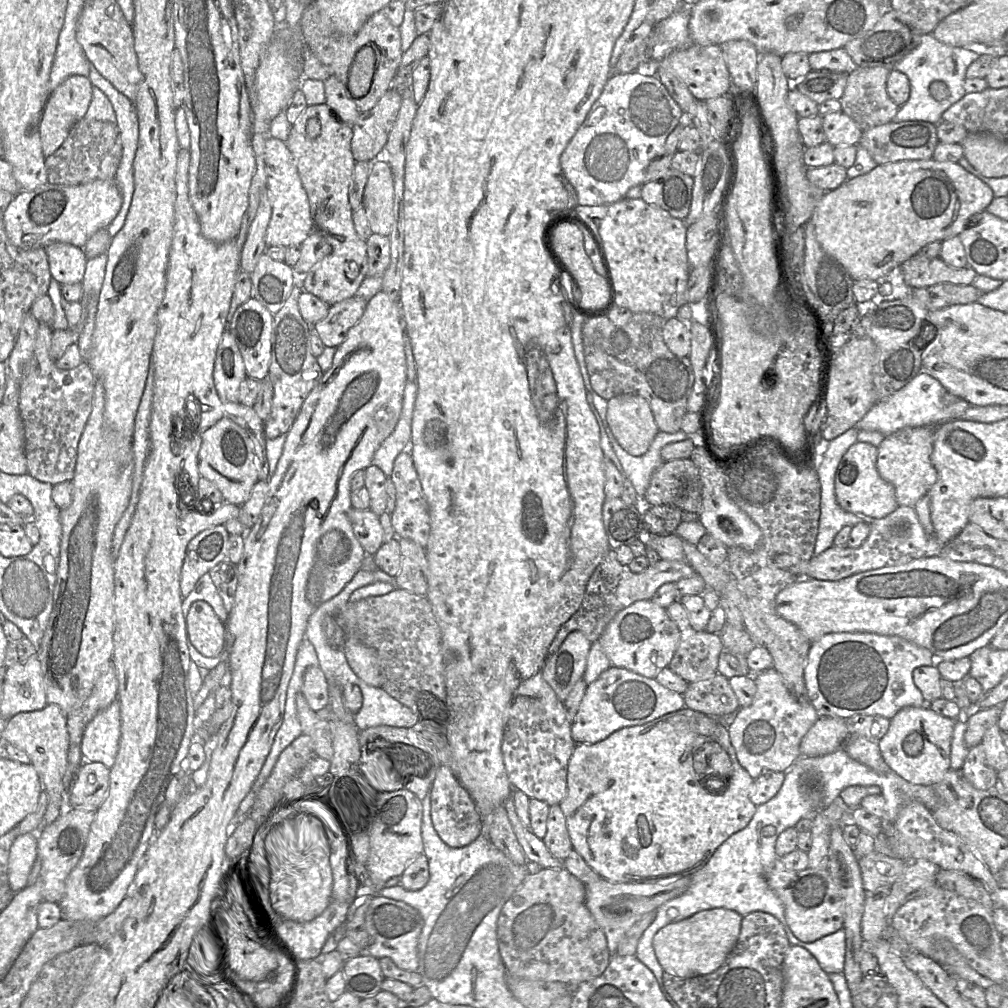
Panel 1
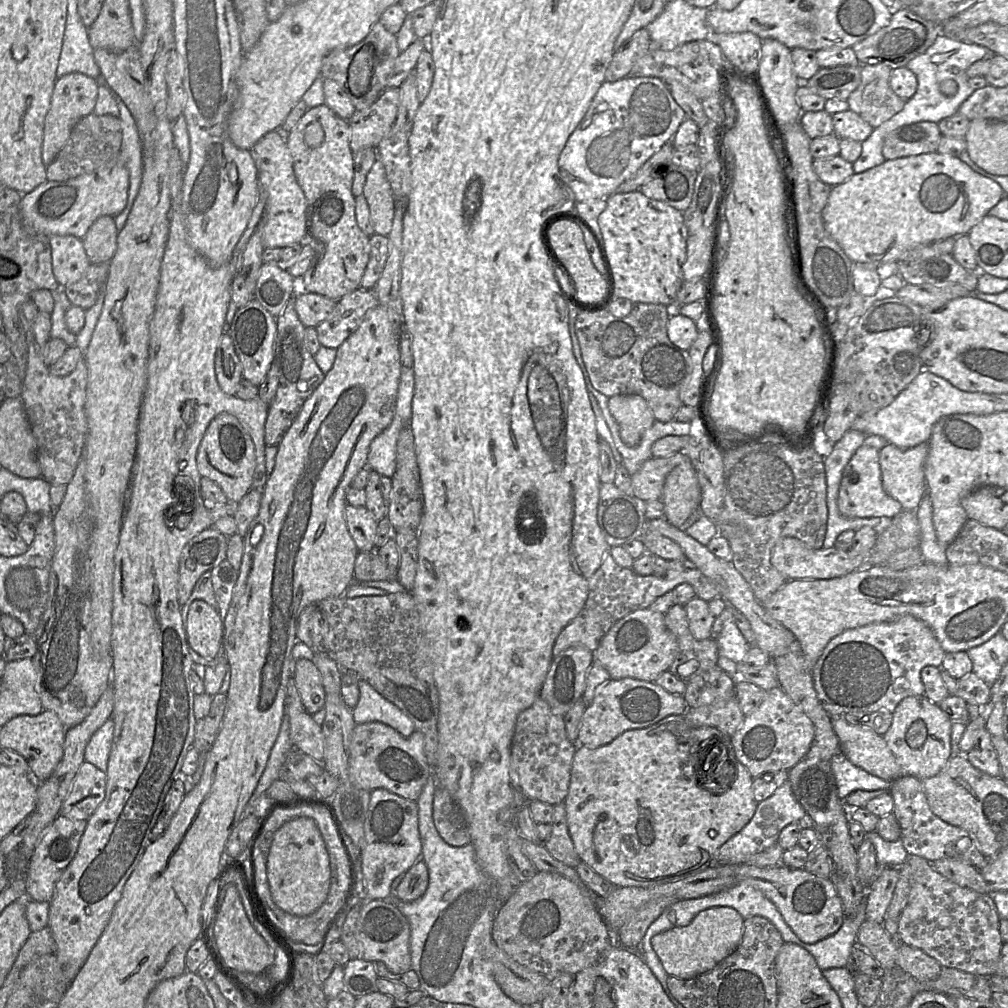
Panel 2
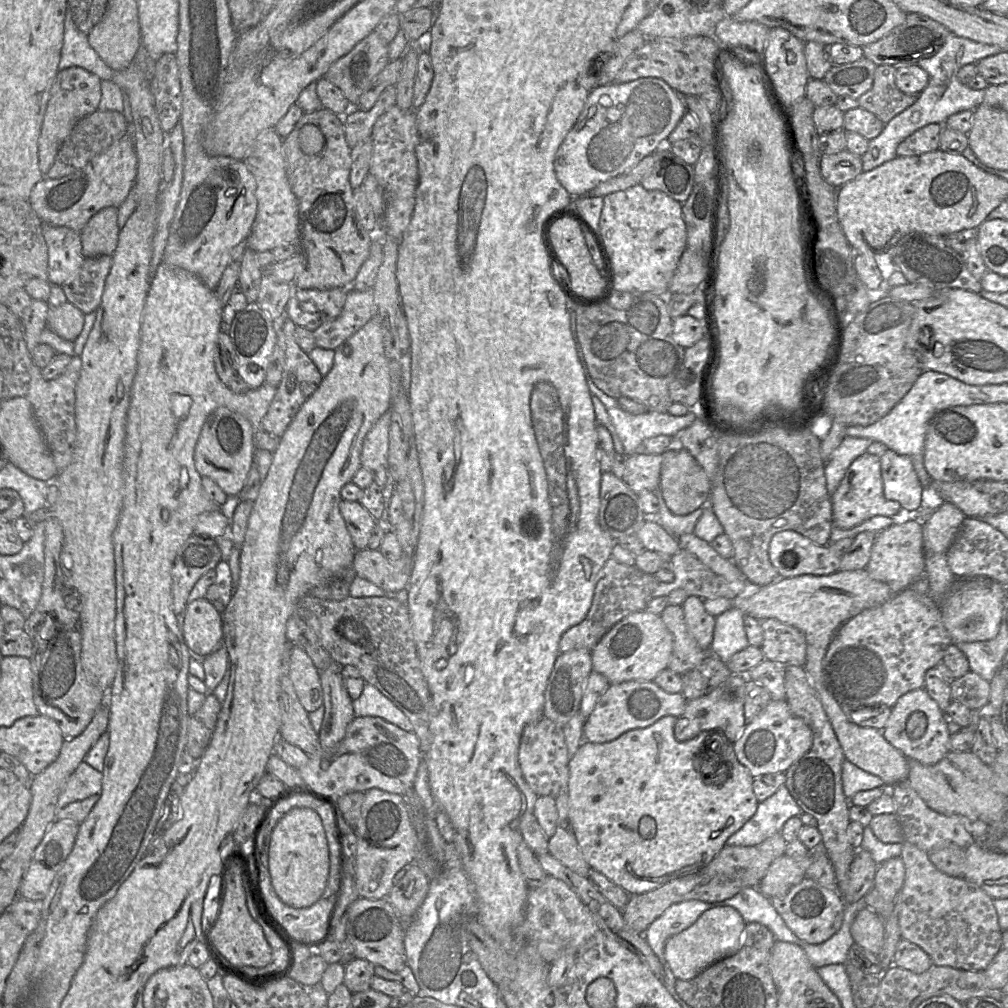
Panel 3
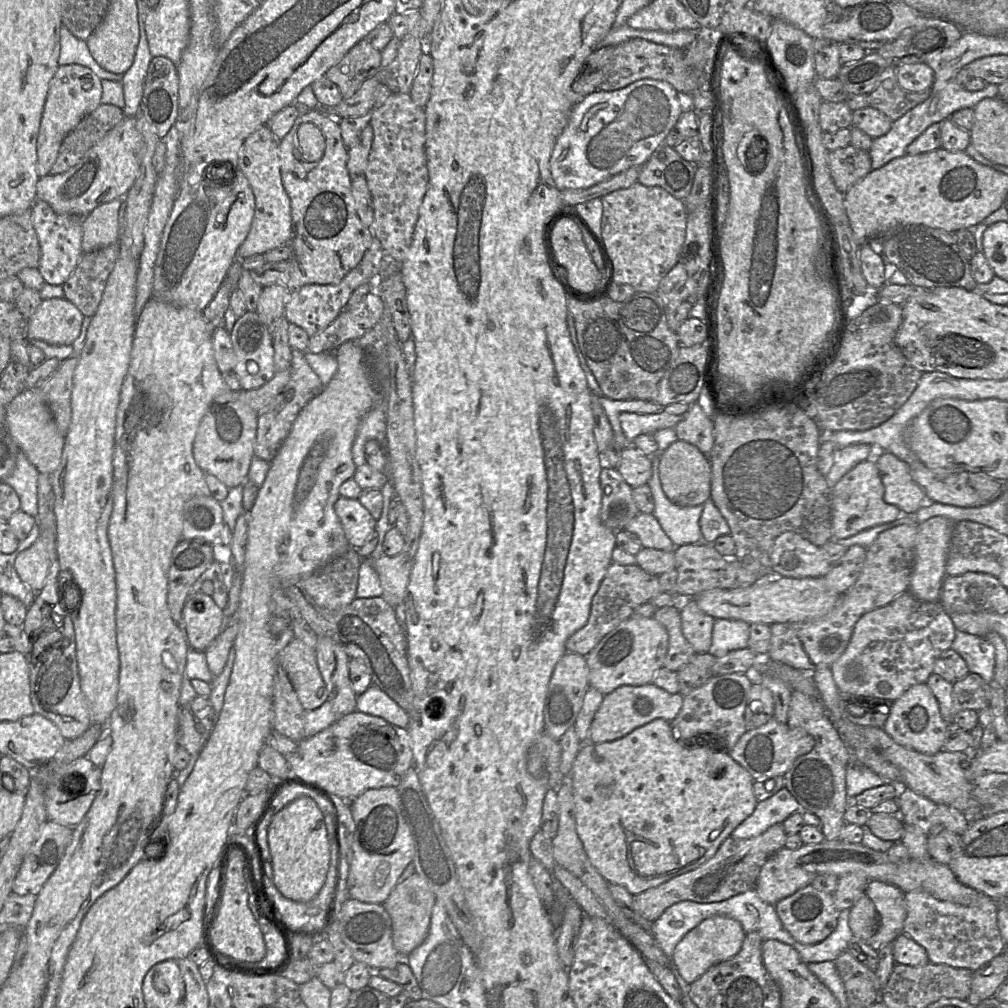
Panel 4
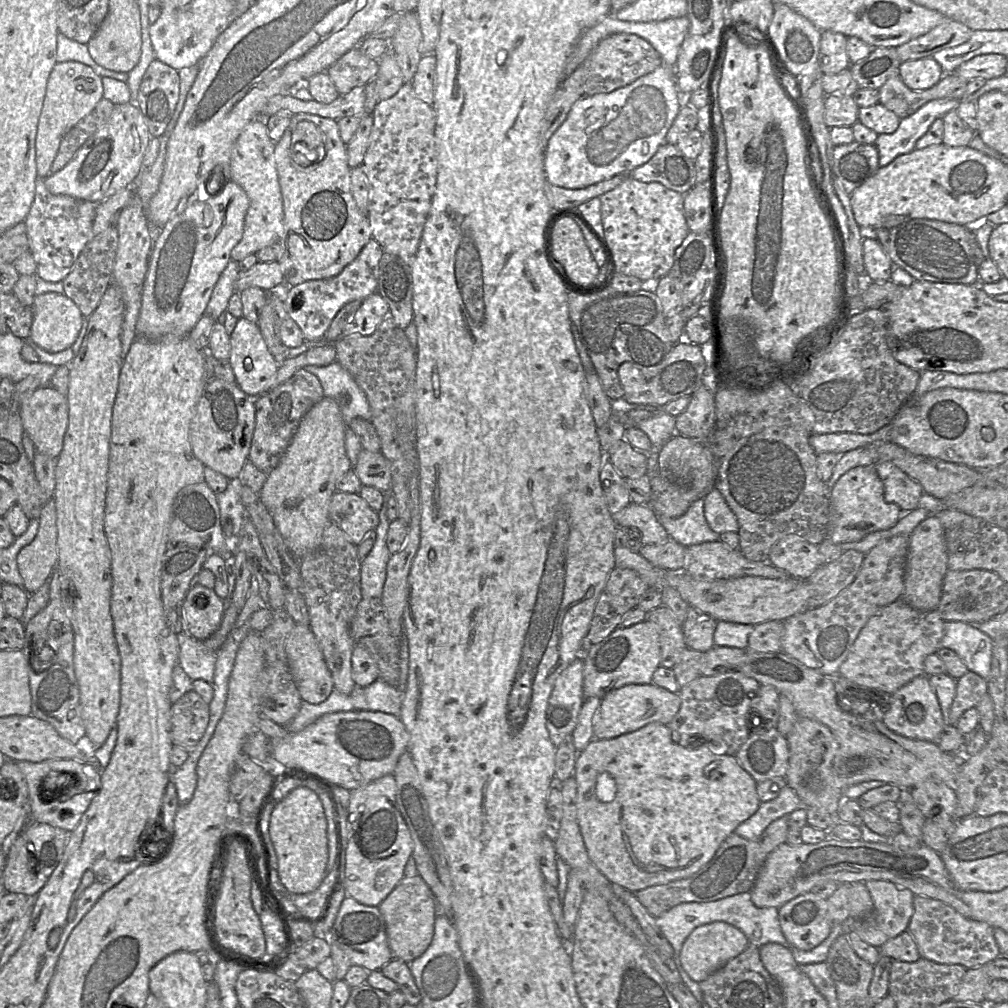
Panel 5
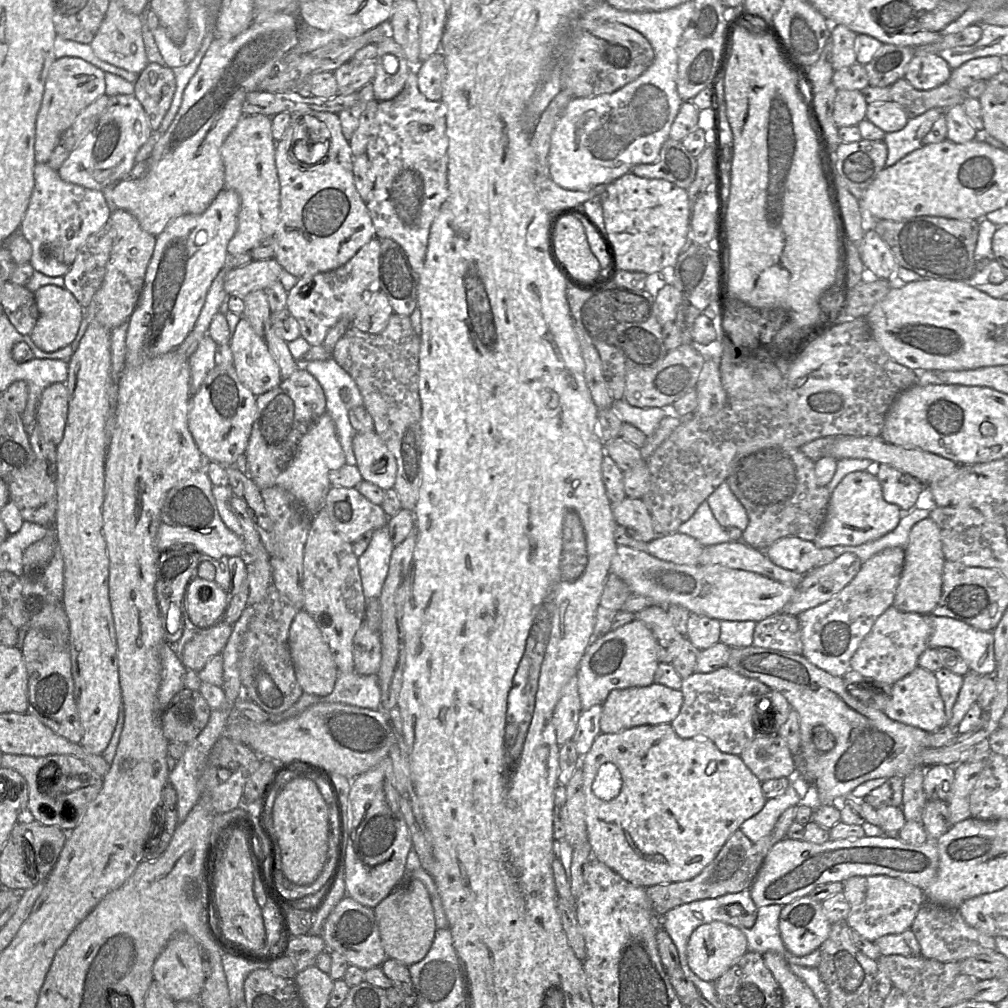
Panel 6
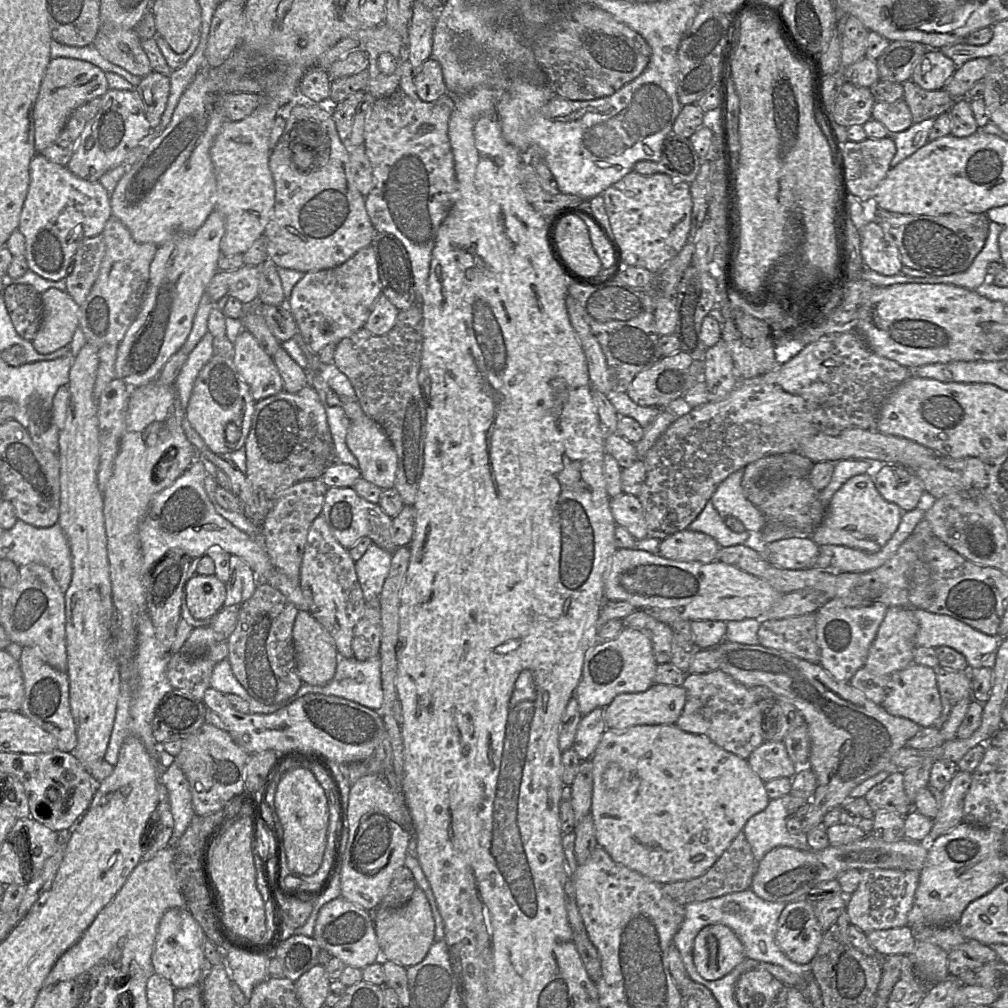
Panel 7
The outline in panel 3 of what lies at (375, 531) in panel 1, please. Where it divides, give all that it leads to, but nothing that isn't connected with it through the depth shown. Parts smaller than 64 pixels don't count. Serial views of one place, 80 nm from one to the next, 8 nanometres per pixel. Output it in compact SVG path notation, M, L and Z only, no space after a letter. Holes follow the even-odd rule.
M342 499L339 510L356 550L367 549L376 520L359 501Z

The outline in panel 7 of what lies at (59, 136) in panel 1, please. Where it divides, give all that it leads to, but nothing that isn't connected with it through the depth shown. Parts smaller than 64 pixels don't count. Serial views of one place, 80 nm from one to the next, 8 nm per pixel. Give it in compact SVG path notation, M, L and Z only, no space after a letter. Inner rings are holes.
M51 59L43 77L34 107L34 141L36 154L50 146L60 135L75 109L102 97L108 91L105 72L96 65L79 59Z

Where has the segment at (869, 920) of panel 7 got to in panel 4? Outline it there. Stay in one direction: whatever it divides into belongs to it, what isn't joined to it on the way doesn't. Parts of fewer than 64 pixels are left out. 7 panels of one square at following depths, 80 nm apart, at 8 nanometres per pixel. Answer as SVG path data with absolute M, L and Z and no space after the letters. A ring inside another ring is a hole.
M869 881L865 894L872 900L879 915L876 933L867 941L878 951L903 933L906 918L905 893L898 887L881 881Z

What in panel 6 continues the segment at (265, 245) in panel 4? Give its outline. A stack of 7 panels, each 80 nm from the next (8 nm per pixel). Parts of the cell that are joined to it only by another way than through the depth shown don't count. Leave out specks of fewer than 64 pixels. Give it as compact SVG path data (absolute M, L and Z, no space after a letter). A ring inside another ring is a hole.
M243 116L220 150L225 170L225 188L234 190L240 197L237 230L227 246L229 257L250 252L264 239L273 237L278 226L280 183L275 165L276 142L271 126L272 118L269 116Z

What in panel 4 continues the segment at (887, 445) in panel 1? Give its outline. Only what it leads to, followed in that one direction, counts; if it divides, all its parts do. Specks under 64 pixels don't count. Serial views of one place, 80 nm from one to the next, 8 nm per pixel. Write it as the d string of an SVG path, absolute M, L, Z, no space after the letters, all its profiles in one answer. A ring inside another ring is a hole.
M883 452L874 459L885 488L884 501L907 514L915 514L927 496L912 478L910 466L890 452Z

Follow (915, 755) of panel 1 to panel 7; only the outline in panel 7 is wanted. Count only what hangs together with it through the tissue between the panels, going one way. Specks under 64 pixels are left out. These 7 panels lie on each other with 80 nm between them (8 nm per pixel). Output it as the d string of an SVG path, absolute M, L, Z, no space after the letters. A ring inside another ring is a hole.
M912 663L890 676L890 689L882 703L883 708L891 715L907 718L921 727L931 727L942 712L938 691L936 670L931 667Z

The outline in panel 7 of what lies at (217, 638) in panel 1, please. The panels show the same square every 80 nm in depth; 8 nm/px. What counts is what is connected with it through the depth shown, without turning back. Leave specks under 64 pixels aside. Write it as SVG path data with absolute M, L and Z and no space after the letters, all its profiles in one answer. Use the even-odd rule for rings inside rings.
M196 574L184 586L185 603L193 618L213 621L224 607L226 583L215 575Z

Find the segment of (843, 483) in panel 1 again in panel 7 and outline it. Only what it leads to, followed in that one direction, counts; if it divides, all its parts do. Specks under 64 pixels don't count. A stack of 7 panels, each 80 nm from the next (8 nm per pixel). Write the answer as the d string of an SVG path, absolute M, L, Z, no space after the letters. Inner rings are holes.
M860 474L847 480L834 494L822 523L811 537L818 545L842 545L867 553L876 553L890 540L898 529L903 510L895 503L886 501L869 474Z

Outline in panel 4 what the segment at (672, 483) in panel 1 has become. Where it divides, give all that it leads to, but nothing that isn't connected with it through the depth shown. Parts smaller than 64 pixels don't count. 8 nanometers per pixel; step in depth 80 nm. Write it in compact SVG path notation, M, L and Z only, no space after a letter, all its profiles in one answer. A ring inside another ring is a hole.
M627 445L616 469L631 487L648 484L652 476L652 458L633 445Z

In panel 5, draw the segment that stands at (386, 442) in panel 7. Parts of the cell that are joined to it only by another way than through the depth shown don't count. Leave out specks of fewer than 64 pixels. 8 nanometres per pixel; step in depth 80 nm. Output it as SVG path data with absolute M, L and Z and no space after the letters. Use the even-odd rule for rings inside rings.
M361 449L354 471L362 485L373 486L381 492L390 492L391 469L389 461L379 452Z

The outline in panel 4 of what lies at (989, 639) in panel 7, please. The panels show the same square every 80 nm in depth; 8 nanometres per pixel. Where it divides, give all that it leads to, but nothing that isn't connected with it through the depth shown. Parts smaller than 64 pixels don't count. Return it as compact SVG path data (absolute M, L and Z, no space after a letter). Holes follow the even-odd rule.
M956 630L951 648L966 662L970 673L992 682L995 667L994 646L986 638Z

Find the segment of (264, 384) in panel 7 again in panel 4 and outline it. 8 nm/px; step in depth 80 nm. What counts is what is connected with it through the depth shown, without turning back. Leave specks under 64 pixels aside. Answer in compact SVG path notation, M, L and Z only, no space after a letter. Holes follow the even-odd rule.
M247 311L239 317L229 335L235 355L232 371L238 377L241 390L253 390L268 382L276 373L273 363L273 335L257 312ZM249 361L257 364L256 374L247 371Z

